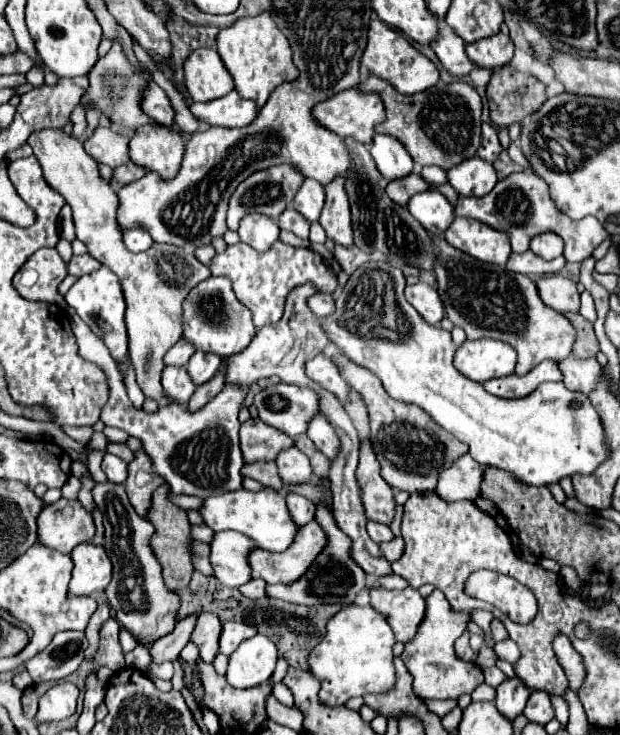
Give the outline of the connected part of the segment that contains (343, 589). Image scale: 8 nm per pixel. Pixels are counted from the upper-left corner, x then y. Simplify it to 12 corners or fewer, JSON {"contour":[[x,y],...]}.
{"contour":[[317,507],[329,547],[293,585],[267,585],[297,605],[351,605],[365,573],[333,513]]}

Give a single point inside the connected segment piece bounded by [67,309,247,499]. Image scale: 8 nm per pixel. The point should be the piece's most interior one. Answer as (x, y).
(198, 453)

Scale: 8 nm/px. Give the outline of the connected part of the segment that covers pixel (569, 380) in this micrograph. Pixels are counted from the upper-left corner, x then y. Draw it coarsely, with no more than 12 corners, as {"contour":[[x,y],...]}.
{"contour":[[595,359],[559,361],[567,389],[591,393],[601,379]]}

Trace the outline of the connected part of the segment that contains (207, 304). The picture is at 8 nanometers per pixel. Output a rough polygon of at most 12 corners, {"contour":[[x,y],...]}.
{"contour":[[229,277],[185,299],[183,337],[197,351],[241,353],[255,335]]}

